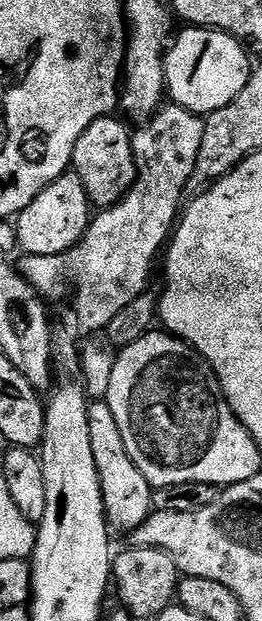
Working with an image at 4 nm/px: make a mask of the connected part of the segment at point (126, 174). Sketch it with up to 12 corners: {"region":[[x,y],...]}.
{"region":[[111,115],[75,142],[90,205],[116,206],[137,177],[131,128]]}

